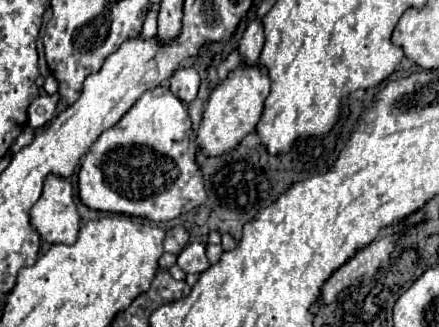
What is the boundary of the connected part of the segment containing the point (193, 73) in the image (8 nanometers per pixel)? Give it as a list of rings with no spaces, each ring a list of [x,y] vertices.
[[[177,68],[177,72],[171,76],[171,92],[183,102],[195,100],[199,84],[201,78],[195,68]]]

